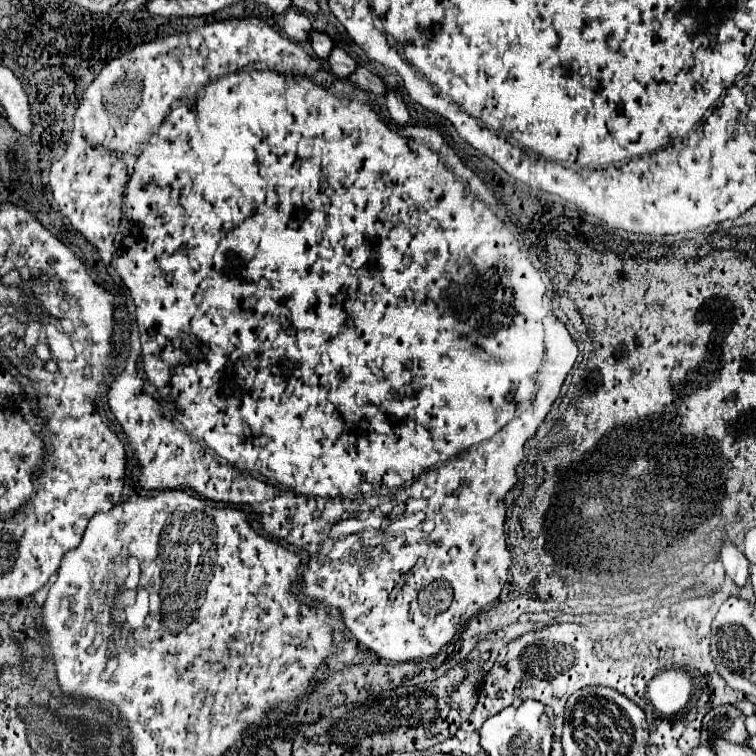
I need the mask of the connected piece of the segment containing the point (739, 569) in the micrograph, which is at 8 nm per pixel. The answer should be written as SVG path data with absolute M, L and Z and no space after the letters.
M724 544L722 548L720 548L720 558L722 558L722 562L724 562L724 570L726 570L726 574L738 584L738 586L744 586L746 582L748 582L748 566L750 566L750 562L746 560L746 556L744 556L744 552L738 548L738 546L734 546L734 544Z

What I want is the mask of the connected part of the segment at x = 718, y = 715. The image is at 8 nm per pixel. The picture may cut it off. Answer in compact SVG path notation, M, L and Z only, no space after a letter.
M724 704L724 706L718 706L718 708L712 708L706 716L704 716L704 730L708 730L708 734L714 738L724 738L732 744L746 744L748 742L748 732L746 732L746 726L744 726L744 720L746 716L730 706L730 704Z

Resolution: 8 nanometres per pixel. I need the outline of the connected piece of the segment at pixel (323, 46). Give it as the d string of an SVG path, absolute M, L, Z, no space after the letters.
M310 32L310 44L312 44L312 50L314 50L314 54L320 58L320 60L328 60L328 54L330 54L330 50L332 50L332 46L334 46L334 42L332 42L332 38L328 36L328 34L324 34L324 32Z

